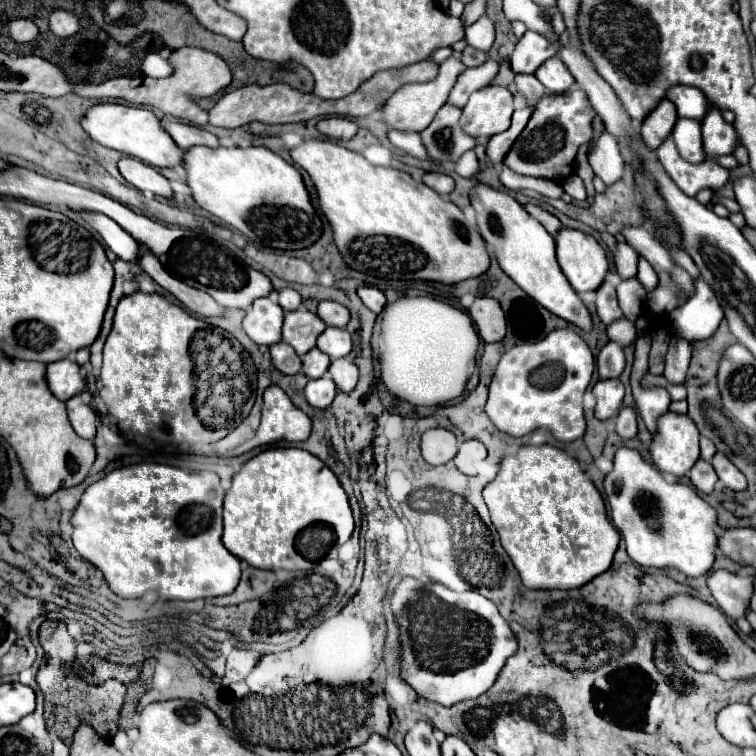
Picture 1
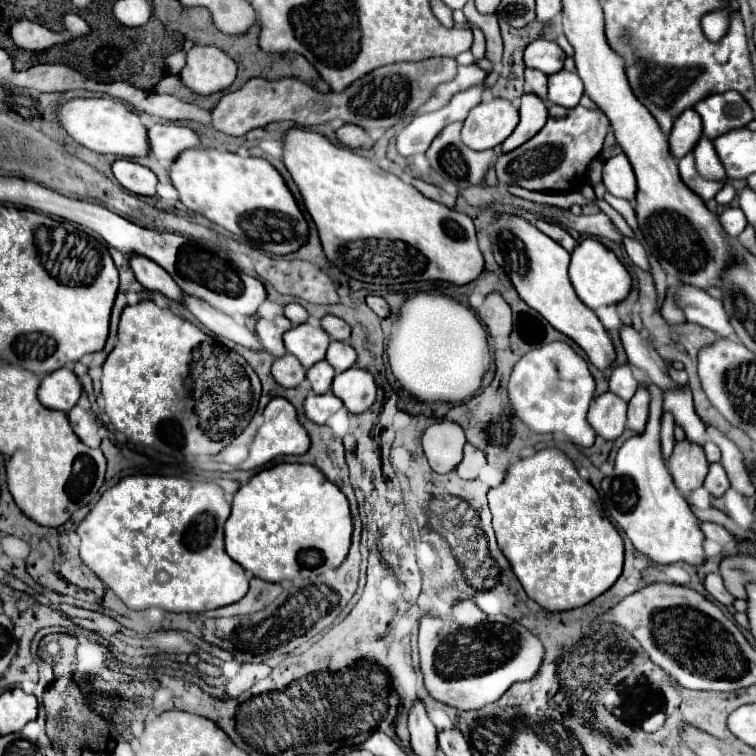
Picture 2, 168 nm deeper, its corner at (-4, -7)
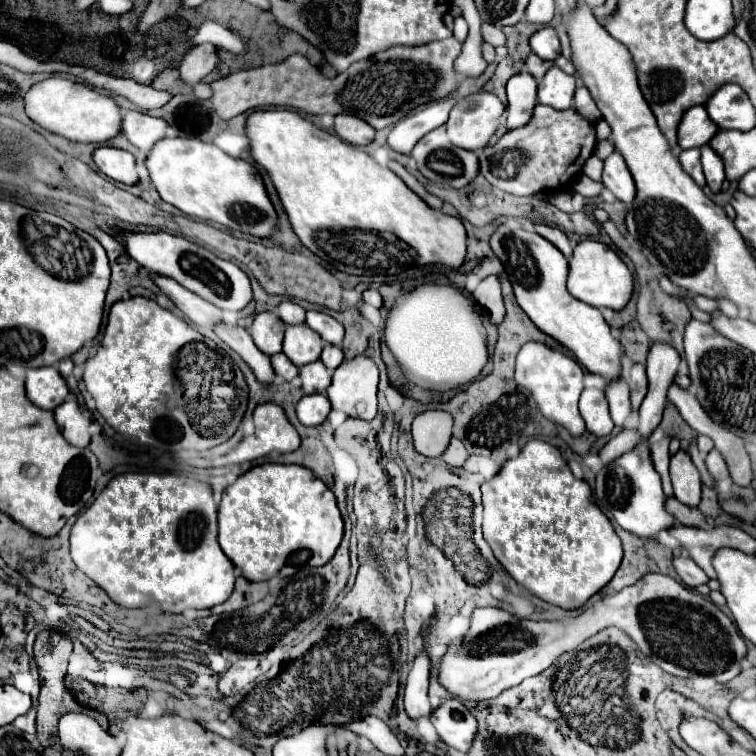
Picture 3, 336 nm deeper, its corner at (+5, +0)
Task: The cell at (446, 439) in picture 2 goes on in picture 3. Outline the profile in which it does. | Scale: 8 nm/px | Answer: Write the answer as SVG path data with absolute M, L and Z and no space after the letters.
M425 410L413 420L413 442L419 454L437 458L451 440L453 418L443 410Z

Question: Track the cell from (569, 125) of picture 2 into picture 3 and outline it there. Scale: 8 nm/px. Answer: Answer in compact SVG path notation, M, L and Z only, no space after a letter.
M537 104L529 124L509 130L493 146L477 150L479 172L485 180L489 180L489 184L515 196L533 196L539 192L567 188L593 154L595 142L593 124L587 122L575 108L559 112Z

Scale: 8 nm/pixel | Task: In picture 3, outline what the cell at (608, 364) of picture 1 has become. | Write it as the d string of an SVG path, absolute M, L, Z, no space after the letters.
M623 378L611 382L605 388L605 394L607 394L607 400L609 400L609 412L611 412L611 418L613 418L615 426L623 428L625 420L631 414L631 402L629 402L629 386L627 386L627 382Z

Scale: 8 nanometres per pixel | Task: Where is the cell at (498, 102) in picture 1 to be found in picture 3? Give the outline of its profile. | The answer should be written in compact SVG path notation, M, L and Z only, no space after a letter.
M477 92L459 100L445 124L451 144L473 152L487 146L497 130L497 118L503 112L505 106L501 100L489 92Z

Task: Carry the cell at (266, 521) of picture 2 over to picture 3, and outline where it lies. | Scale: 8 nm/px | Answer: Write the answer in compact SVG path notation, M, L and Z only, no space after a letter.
M263 464L263 466L255 466L251 468L249 472L245 472L243 476L237 478L235 484L231 484L225 492L223 492L223 500L221 500L221 506L219 506L219 544L225 552L225 556L241 570L241 574L247 578L247 580L253 580L253 582L261 582L261 580L269 580L273 576L281 576L281 572L285 568L289 570L305 570L305 568L317 568L317 566L323 566L327 564L327 560L335 554L339 542L343 538L343 518L341 518L341 512L337 508L337 502L335 502L335 496L333 492L305 466L297 466L297 464Z

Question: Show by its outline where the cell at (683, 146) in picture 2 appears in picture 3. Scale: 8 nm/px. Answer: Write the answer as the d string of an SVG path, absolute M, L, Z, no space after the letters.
M693 106L683 114L679 124L679 146L685 148L701 148L705 146L717 132L717 124L709 120L705 106Z

